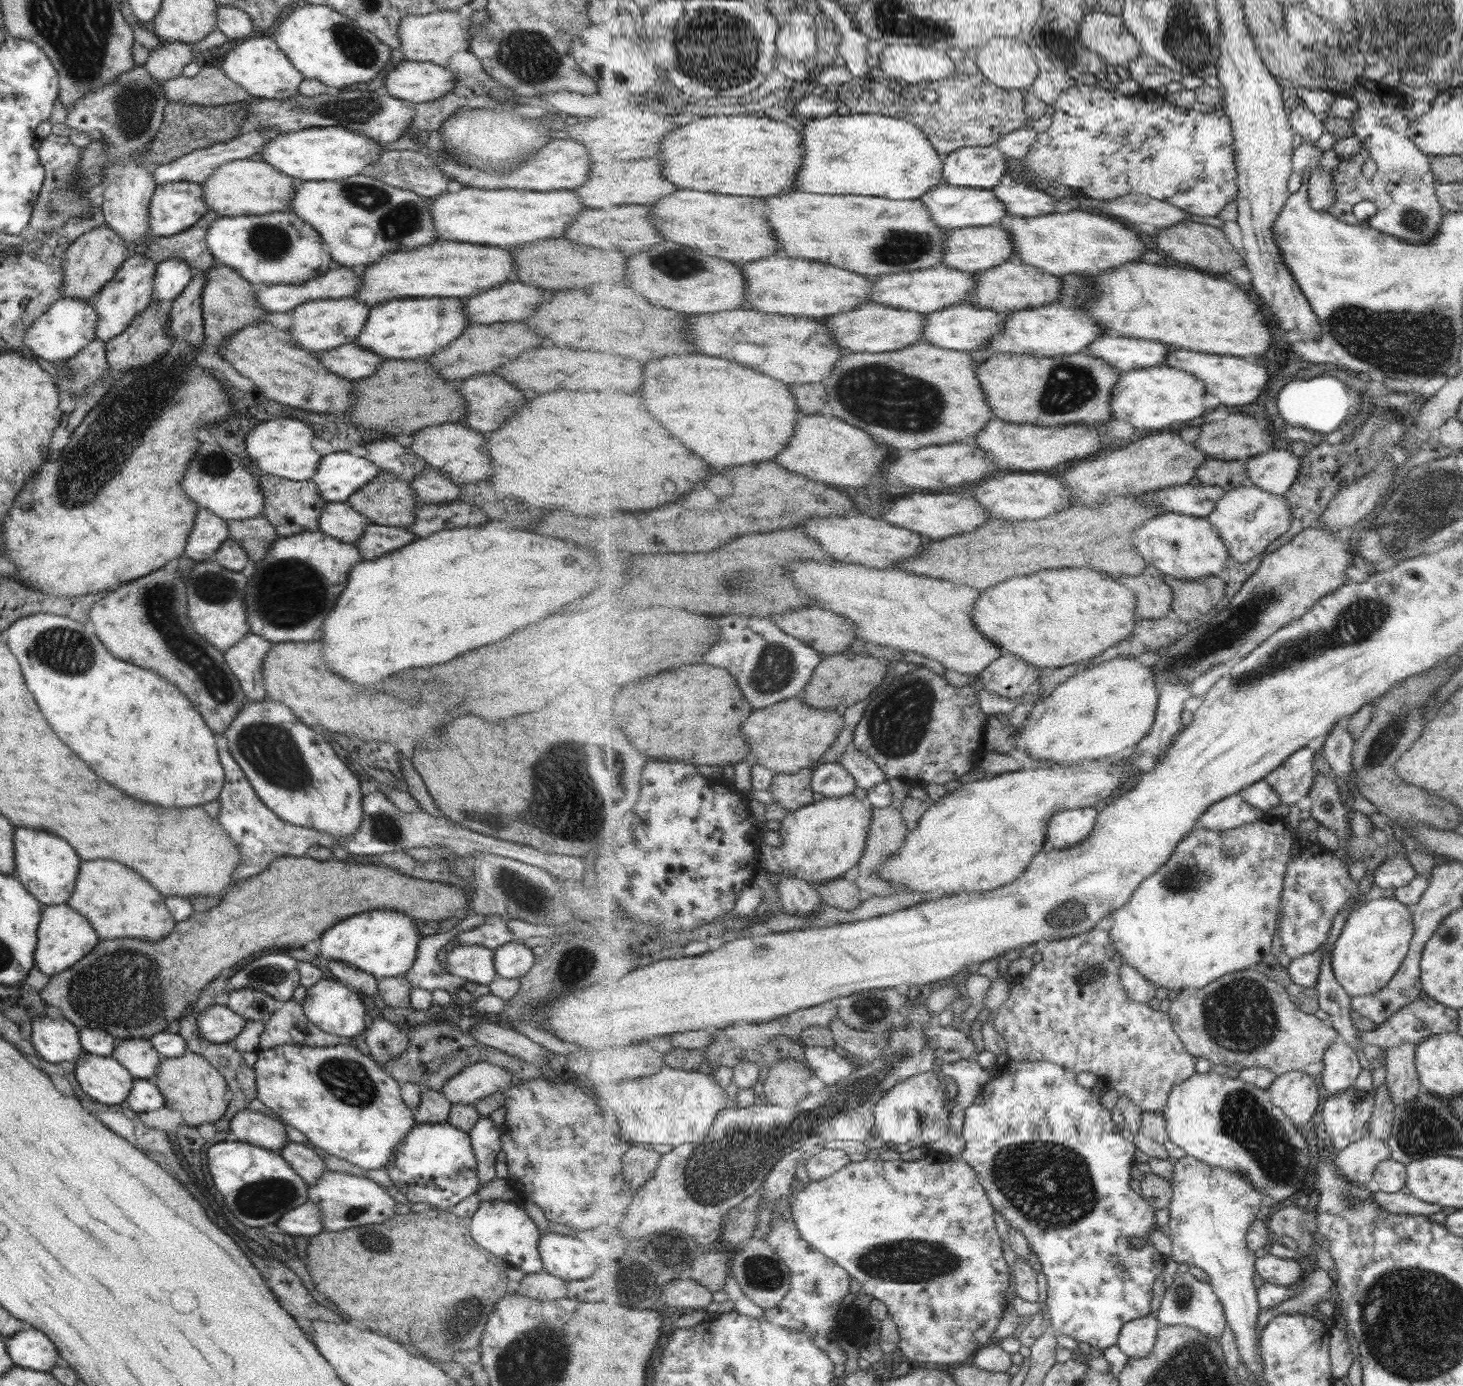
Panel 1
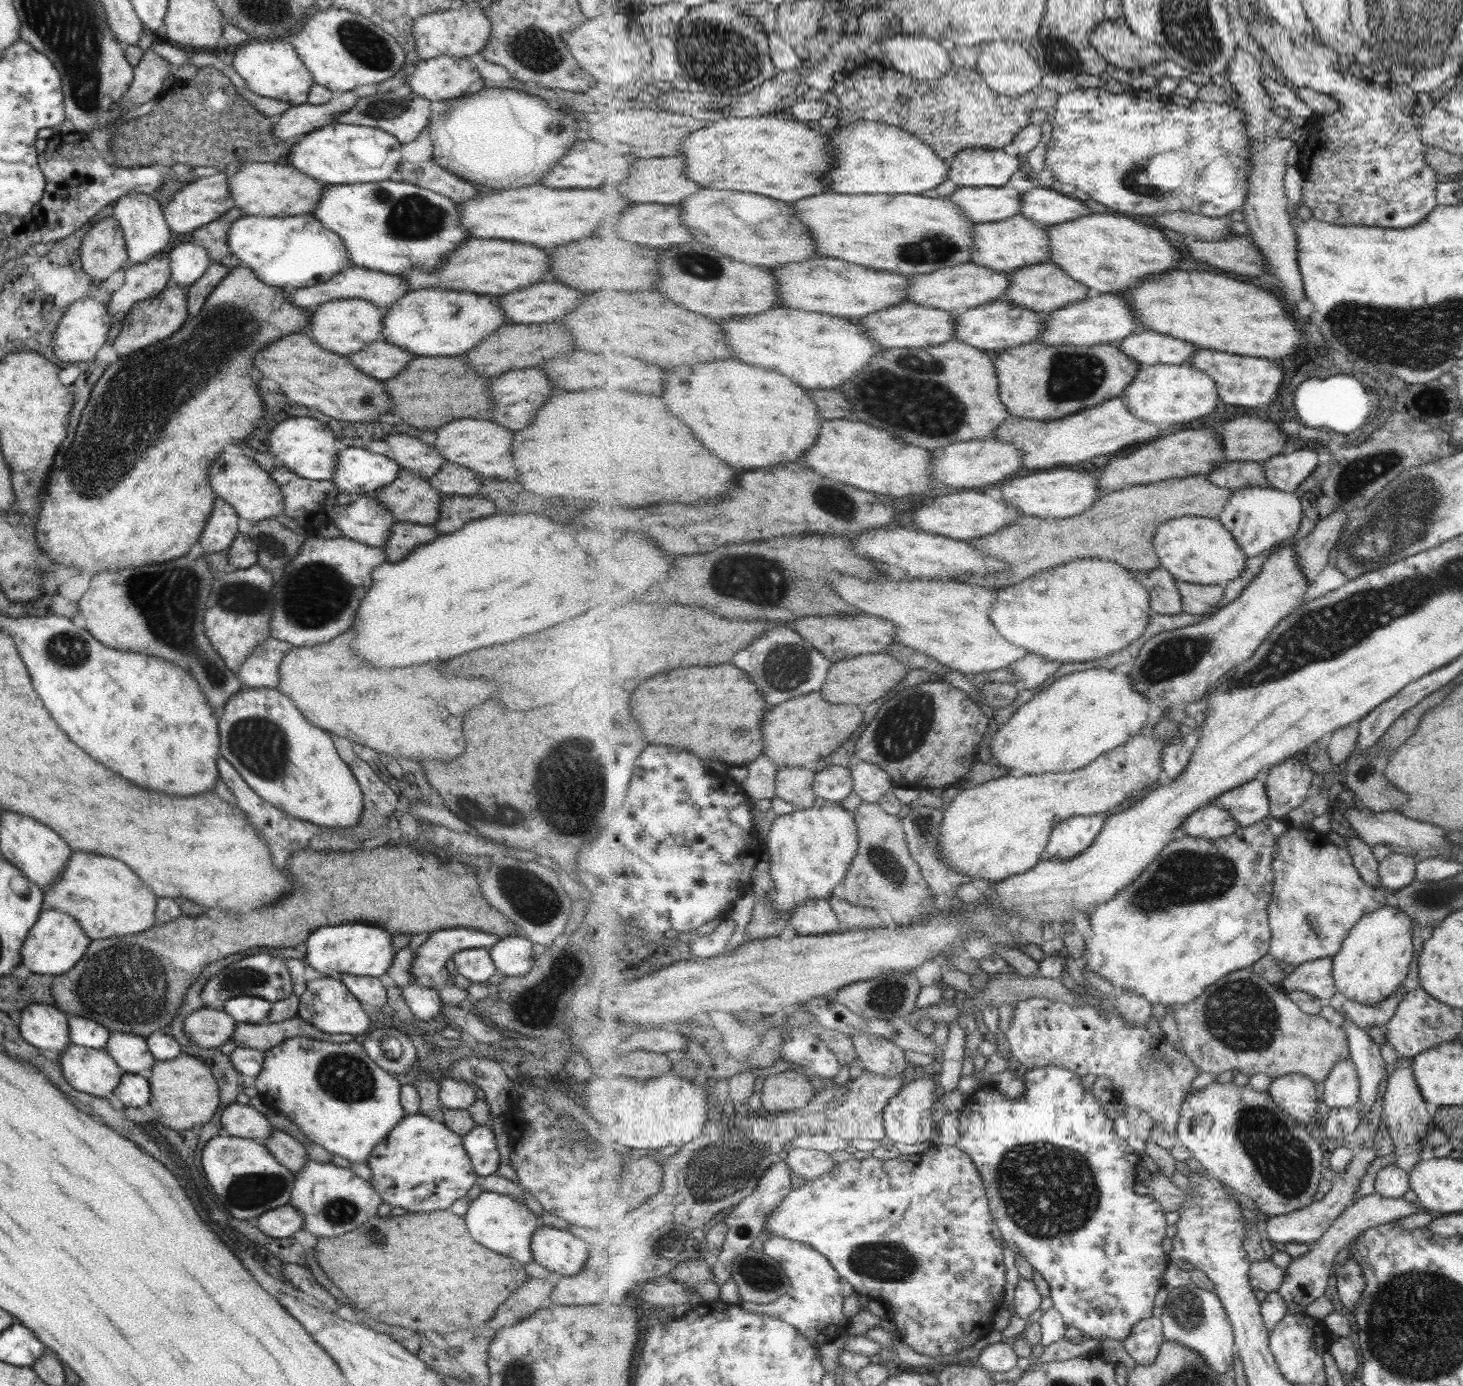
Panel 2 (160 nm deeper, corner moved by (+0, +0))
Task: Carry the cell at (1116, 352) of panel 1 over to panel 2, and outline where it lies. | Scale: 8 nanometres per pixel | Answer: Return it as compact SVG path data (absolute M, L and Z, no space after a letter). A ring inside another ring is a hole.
M1140 330L1118 344L1143 366L1190 363L1198 346L1156 330Z

